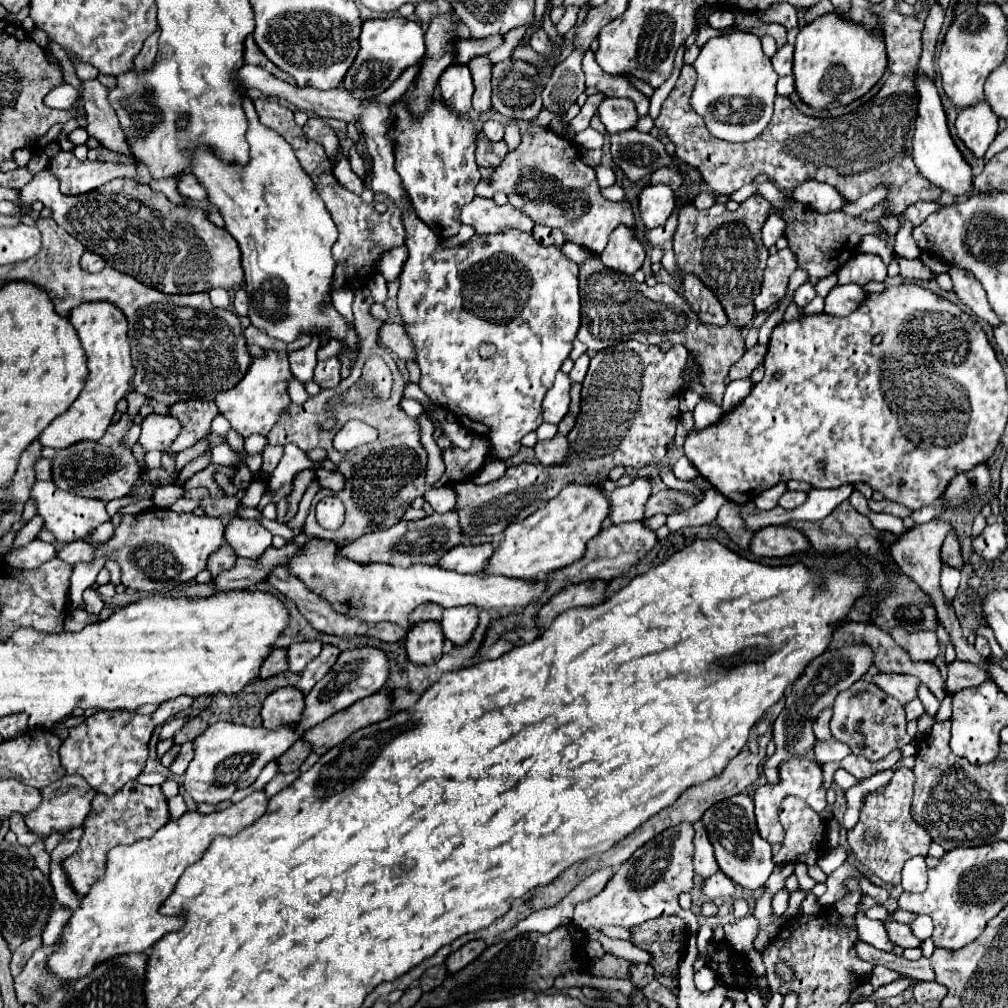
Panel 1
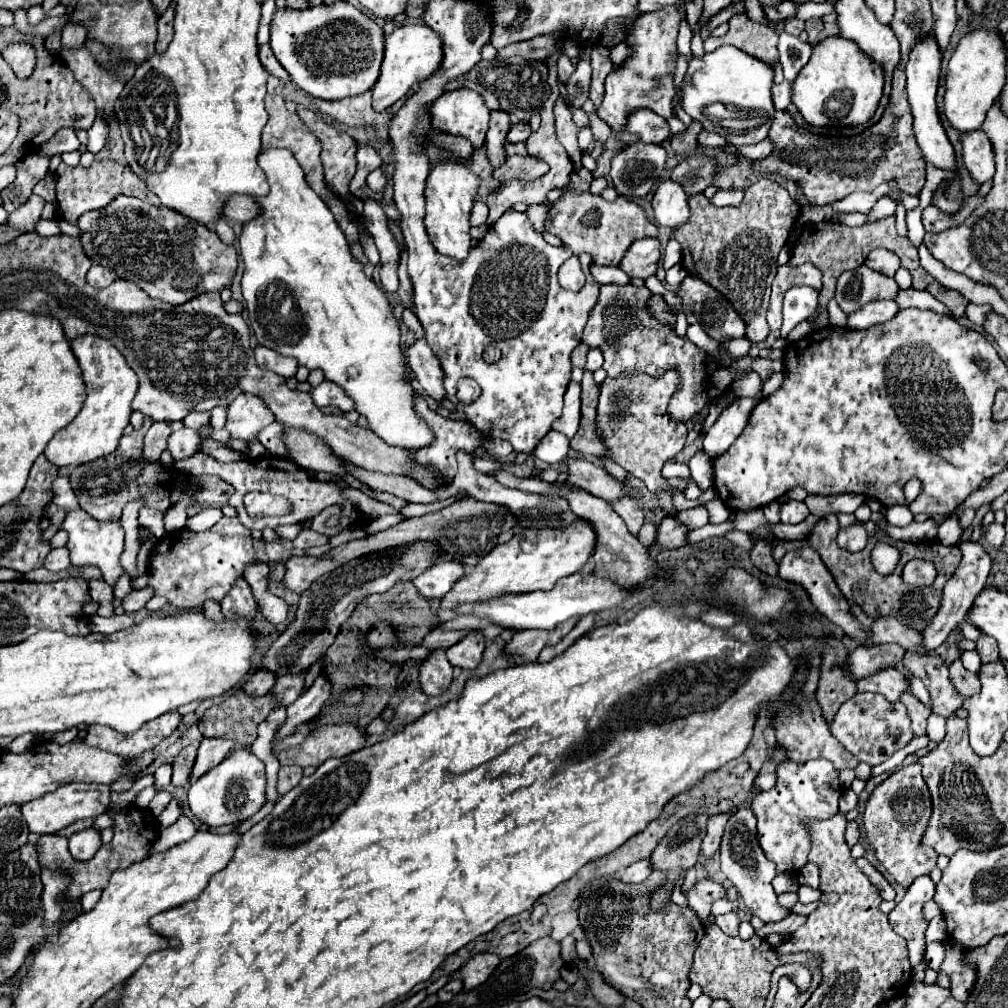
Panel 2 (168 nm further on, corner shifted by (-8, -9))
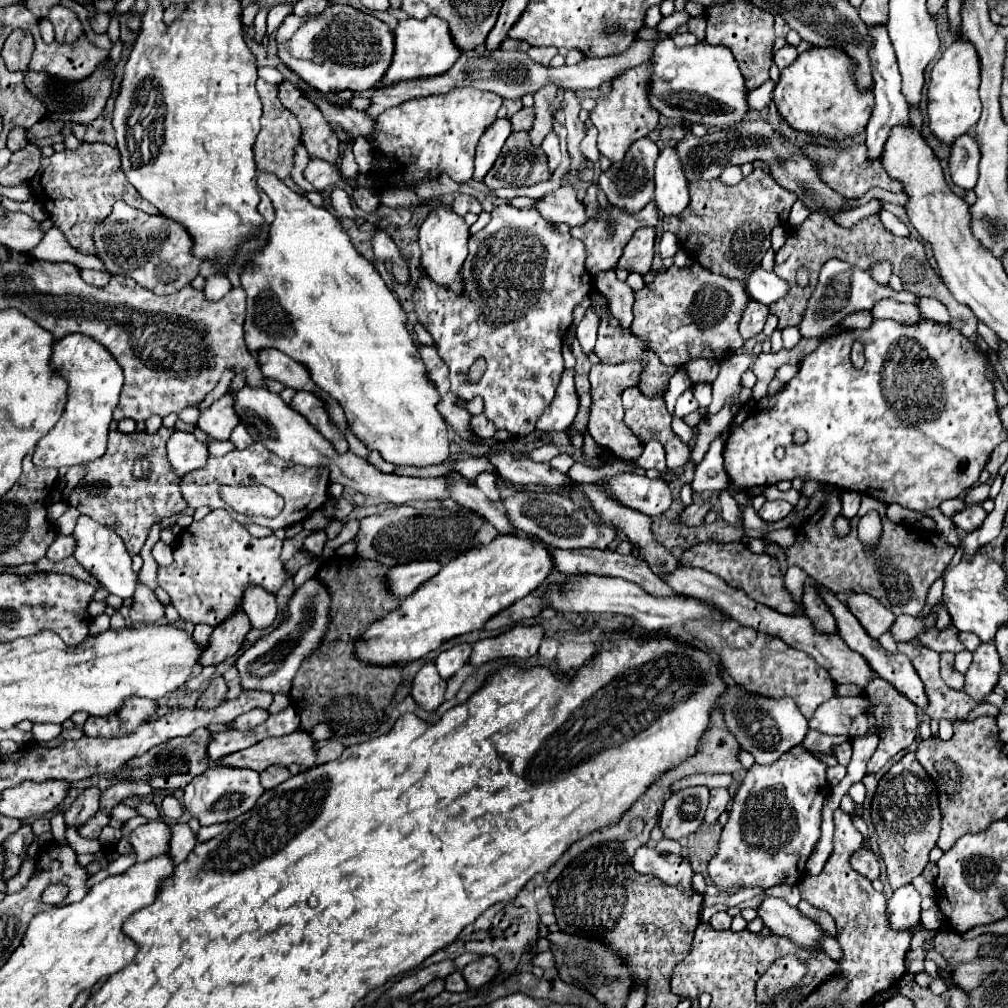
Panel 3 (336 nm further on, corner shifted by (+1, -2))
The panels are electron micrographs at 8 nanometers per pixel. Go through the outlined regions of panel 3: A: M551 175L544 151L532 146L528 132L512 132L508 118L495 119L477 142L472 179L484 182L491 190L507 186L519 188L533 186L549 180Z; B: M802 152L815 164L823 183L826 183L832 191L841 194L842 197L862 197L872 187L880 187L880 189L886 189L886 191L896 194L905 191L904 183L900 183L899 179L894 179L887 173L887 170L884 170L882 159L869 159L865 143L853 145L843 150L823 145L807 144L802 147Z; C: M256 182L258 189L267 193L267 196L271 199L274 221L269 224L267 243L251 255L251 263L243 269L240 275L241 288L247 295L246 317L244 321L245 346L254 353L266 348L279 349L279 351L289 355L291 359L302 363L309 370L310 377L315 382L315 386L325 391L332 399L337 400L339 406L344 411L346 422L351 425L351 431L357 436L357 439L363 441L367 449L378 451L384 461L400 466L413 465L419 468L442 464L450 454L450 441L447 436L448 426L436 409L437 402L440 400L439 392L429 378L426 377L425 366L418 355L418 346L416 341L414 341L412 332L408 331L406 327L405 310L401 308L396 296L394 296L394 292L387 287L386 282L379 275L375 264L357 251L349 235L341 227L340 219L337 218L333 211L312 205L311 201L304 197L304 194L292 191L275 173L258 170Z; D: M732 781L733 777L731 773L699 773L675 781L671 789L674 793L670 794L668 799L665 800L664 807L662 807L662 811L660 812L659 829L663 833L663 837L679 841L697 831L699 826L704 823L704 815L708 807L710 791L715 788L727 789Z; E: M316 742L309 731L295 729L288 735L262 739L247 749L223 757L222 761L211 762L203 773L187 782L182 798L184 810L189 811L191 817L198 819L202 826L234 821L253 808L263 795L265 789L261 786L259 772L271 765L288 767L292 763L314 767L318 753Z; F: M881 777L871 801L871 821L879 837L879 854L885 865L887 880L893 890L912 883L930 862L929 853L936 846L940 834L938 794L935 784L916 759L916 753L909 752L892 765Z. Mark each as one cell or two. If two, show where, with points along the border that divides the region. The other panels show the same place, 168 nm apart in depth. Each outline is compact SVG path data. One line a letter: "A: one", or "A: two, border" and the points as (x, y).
A: two, border (511, 131), (493, 164), (484, 175), (483, 181)
B: one
C: one
D: two, border (710, 790), (704, 785), (693, 785), (674, 792)
E: two, border (220, 761), (231, 766), (253, 768), (258, 772)
F: one

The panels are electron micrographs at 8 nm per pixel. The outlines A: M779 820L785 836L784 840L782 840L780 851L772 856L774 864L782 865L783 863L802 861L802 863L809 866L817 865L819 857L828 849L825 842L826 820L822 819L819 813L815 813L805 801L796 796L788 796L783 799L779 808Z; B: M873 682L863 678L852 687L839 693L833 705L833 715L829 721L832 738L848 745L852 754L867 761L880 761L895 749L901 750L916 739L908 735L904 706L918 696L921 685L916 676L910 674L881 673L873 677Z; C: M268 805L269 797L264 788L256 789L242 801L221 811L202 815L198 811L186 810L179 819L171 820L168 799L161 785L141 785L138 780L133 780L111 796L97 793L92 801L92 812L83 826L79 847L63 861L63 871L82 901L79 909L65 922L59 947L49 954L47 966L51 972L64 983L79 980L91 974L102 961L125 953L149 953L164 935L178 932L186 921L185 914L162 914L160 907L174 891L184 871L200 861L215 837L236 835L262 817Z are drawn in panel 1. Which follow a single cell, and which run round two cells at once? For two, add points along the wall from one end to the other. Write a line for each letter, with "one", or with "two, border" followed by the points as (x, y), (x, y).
A: one
B: two, border (873, 682), (893, 696), (903, 706)
C: two, border (171, 820), (168, 820), (148, 837), (116, 845), (107, 854), (103, 874), (83, 898)

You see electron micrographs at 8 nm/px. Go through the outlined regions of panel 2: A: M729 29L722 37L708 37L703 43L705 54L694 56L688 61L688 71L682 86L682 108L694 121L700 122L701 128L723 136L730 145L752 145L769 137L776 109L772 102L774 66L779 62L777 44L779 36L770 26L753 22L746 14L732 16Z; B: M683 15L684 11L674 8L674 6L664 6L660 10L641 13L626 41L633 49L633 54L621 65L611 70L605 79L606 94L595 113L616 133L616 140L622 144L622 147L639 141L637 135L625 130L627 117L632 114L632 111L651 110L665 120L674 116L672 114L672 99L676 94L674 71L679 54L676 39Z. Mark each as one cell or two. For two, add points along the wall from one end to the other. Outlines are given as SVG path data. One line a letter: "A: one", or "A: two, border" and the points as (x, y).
A: two, border (705, 53), (712, 51), (720, 45), (735, 45), (773, 67)
B: one

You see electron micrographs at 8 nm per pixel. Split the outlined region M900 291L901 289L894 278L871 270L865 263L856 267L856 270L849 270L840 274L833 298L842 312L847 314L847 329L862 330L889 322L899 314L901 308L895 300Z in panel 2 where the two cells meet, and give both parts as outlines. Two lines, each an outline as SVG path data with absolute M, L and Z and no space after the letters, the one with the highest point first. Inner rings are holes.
M865 263L840 274L833 298L842 312L849 315L869 302L896 300L900 291L894 278L871 270Z
M876 300L847 315L847 329L862 330L889 322L899 314L901 308L895 300Z

